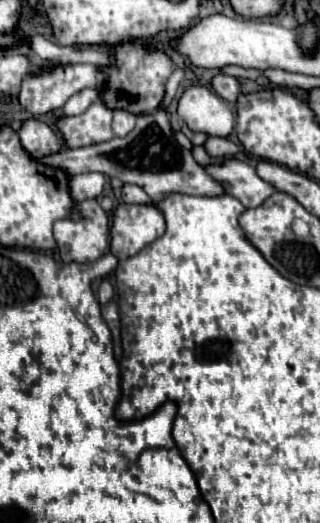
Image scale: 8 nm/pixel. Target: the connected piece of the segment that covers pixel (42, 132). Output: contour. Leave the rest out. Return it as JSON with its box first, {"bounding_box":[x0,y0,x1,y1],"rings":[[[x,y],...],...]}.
{"bounding_box":[18,119,66,157],"rings":[[[38,119],[26,120],[18,132],[19,139],[22,139],[24,149],[34,157],[46,157],[50,153],[58,153],[62,151],[66,145],[62,141],[62,137]]]}

